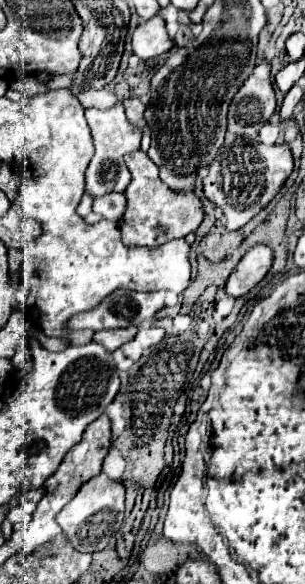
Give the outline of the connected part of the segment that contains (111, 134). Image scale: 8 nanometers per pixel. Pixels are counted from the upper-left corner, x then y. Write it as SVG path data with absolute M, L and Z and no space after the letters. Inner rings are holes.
M116 103L108 111L86 109L86 121L90 125L90 131L94 137L94 147L96 147L96 153L86 171L86 191L94 197L106 195L110 191L124 191L126 185L130 183L130 171L124 163L124 155L140 149L142 131L126 121L124 107L120 103Z

